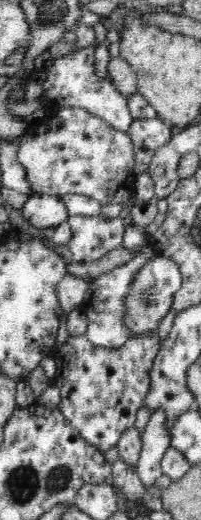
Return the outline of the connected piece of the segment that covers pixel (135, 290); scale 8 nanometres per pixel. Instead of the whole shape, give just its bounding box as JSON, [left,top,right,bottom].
[123,255,182,338]

